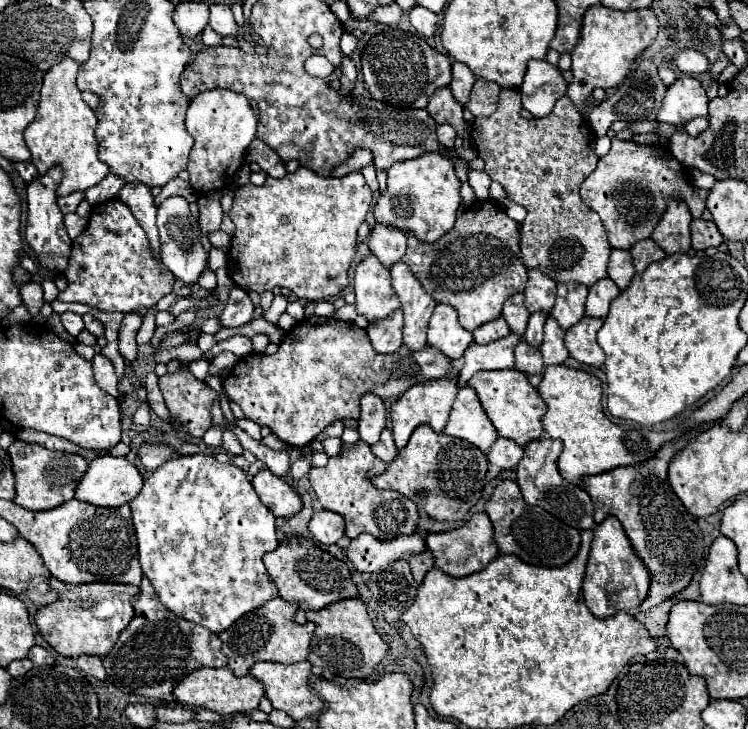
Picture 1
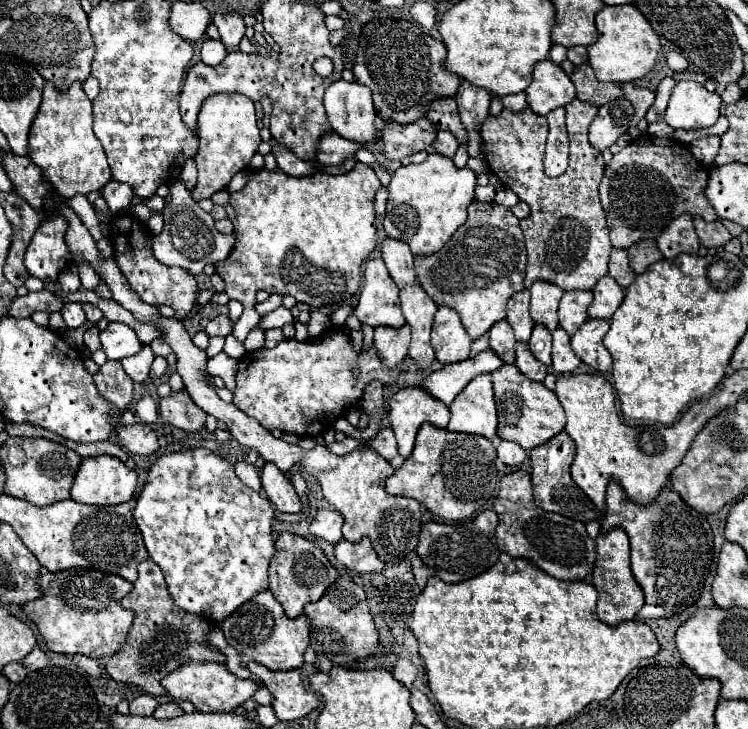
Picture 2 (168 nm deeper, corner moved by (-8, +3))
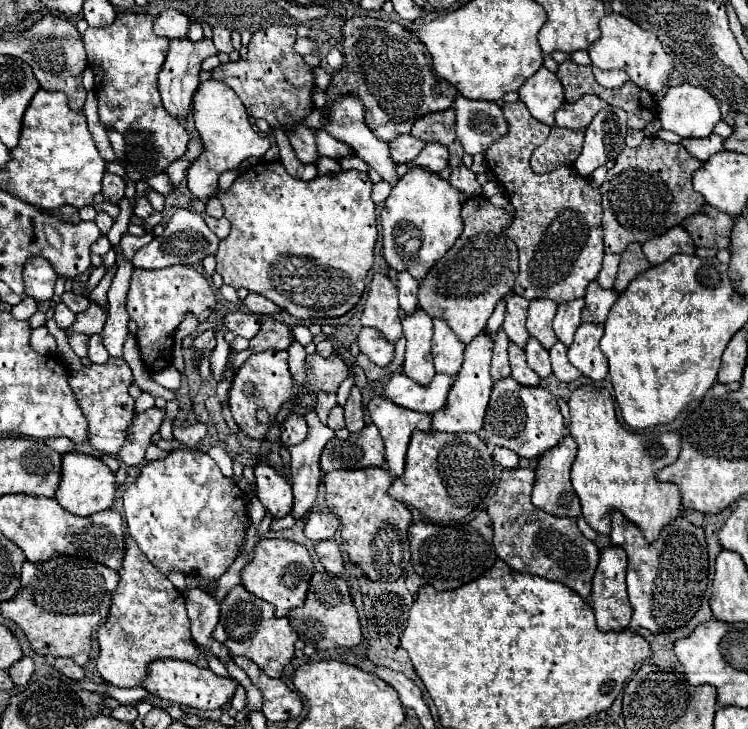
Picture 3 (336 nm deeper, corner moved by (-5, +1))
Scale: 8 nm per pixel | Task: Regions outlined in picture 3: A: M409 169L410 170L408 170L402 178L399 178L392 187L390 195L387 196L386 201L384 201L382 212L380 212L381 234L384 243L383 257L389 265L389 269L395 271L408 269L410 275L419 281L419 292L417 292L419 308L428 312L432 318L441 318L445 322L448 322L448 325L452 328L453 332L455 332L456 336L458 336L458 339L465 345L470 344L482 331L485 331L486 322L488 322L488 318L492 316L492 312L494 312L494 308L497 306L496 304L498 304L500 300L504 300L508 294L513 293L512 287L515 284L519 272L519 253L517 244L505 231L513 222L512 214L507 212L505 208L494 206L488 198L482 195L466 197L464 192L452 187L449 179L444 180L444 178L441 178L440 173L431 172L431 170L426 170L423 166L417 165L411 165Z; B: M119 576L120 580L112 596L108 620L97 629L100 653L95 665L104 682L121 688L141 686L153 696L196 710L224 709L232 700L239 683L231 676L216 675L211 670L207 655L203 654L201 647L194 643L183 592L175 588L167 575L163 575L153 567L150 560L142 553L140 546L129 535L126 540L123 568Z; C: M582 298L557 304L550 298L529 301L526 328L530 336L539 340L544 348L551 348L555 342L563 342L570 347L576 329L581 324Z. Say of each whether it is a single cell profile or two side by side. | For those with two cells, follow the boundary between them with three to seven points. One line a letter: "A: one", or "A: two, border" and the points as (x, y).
A: two, border (467, 197), (460, 208), (463, 222), (462, 230), (453, 244), (418, 280)
B: two, border (208, 667), (199, 667), (189, 661), (173, 658), (156, 659), (147, 668), (143, 686)
C: two, border (558, 304), (551, 322), (553, 332), (558, 340)

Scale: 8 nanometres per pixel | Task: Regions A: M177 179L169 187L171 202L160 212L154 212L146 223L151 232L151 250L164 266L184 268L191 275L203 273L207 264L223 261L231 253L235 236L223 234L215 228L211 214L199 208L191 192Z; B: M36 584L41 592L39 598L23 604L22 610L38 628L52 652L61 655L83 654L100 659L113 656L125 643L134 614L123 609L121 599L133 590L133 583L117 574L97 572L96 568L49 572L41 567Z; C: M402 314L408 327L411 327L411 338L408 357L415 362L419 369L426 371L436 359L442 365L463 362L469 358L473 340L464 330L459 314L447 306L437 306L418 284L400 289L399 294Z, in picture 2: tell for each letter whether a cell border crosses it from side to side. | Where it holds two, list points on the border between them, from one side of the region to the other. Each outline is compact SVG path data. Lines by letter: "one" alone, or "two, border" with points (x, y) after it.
A: two, border (162, 213), (162, 230), (157, 234), (151, 235)
B: one
C: two, border (438, 307), (434, 313), (429, 334), (430, 345), (436, 358)

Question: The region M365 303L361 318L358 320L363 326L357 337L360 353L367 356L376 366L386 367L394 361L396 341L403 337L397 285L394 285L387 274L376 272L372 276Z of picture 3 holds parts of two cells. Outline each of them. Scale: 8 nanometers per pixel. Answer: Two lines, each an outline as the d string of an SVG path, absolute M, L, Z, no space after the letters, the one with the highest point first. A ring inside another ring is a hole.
M376 272L372 276L365 303L358 320L363 327L380 330L386 340L393 343L403 337L399 292L387 274Z
M363 327L357 337L360 353L367 356L373 364L386 367L394 361L395 343L386 340L380 330Z

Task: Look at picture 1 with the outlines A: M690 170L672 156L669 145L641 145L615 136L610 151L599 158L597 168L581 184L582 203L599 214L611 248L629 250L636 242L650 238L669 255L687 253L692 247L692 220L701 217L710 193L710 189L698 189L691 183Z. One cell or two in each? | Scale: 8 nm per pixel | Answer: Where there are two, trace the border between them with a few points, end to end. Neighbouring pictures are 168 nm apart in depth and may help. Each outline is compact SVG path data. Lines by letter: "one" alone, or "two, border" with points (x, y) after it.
A: two, border (693, 218), (686, 203), (682, 199), (672, 197), (654, 226), (650, 238)

